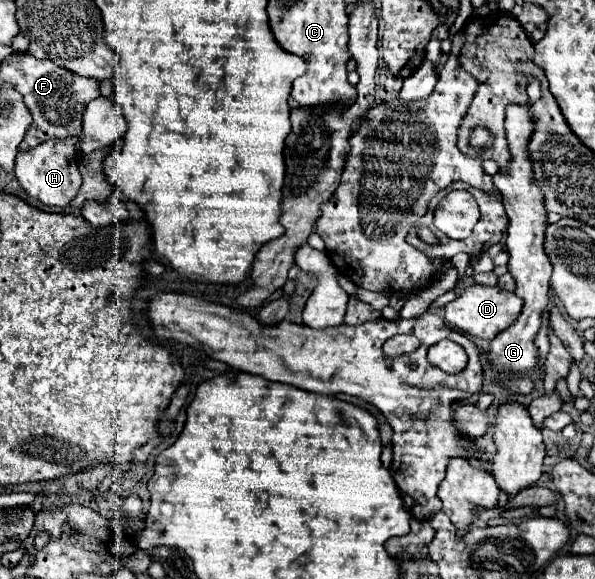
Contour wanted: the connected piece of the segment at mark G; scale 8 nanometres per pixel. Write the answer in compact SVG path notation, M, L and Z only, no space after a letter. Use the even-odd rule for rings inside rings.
M510 105L510 109L506 109L506 137L508 137L508 149L510 149L514 161L512 161L510 173L492 175L492 183L502 193L502 203L504 203L506 215L510 219L508 237L506 237L506 249L510 255L508 273L516 281L514 293L524 299L522 313L514 321L514 325L500 331L490 341L488 361L490 361L490 369L496 373L526 373L538 365L534 337L540 331L542 313L546 311L546 307L550 303L548 283L550 283L550 275L552 275L552 265L546 257L544 245L542 245L542 237L544 237L544 229L546 229L548 221L546 221L546 211L542 209L542 191L534 185L530 157L526 157L526 141L530 137L530 127L532 127L532 119L530 119L530 113L526 107Z

